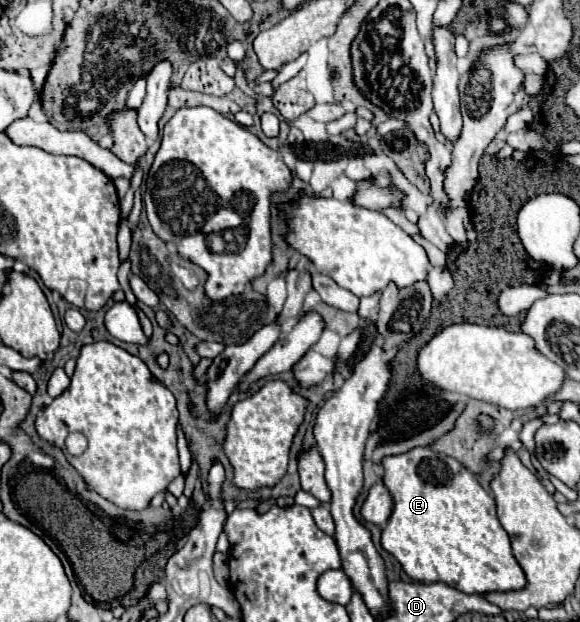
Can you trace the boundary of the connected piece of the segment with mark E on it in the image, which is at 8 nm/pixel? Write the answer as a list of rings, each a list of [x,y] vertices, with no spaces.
[[[419,446],[405,454],[383,458],[383,484],[393,498],[393,510],[381,534],[381,546],[399,560],[409,578],[427,584],[445,582],[465,594],[485,594],[495,590],[507,592],[525,586],[525,574],[511,552],[507,532],[497,520],[493,498],[463,464],[443,454],[435,456],[431,448]]]

